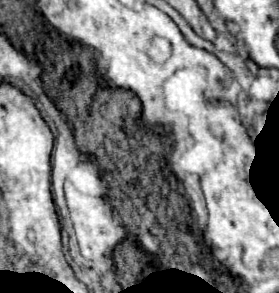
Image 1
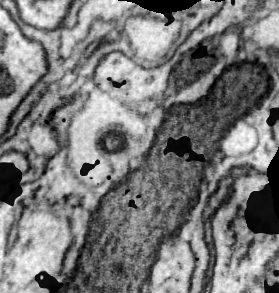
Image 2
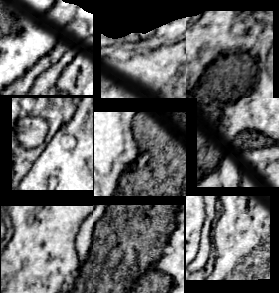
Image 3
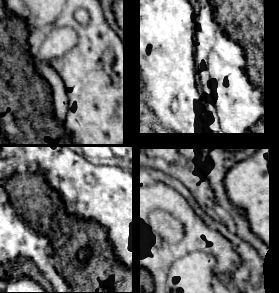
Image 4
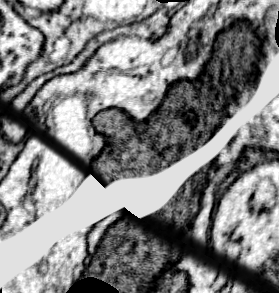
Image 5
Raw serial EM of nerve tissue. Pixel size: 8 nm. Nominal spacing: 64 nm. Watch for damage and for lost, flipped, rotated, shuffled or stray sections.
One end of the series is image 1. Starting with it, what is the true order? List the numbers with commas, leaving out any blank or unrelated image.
1, 4, 3, 5, 2

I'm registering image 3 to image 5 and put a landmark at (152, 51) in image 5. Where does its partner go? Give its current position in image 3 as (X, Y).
(152, 75)

